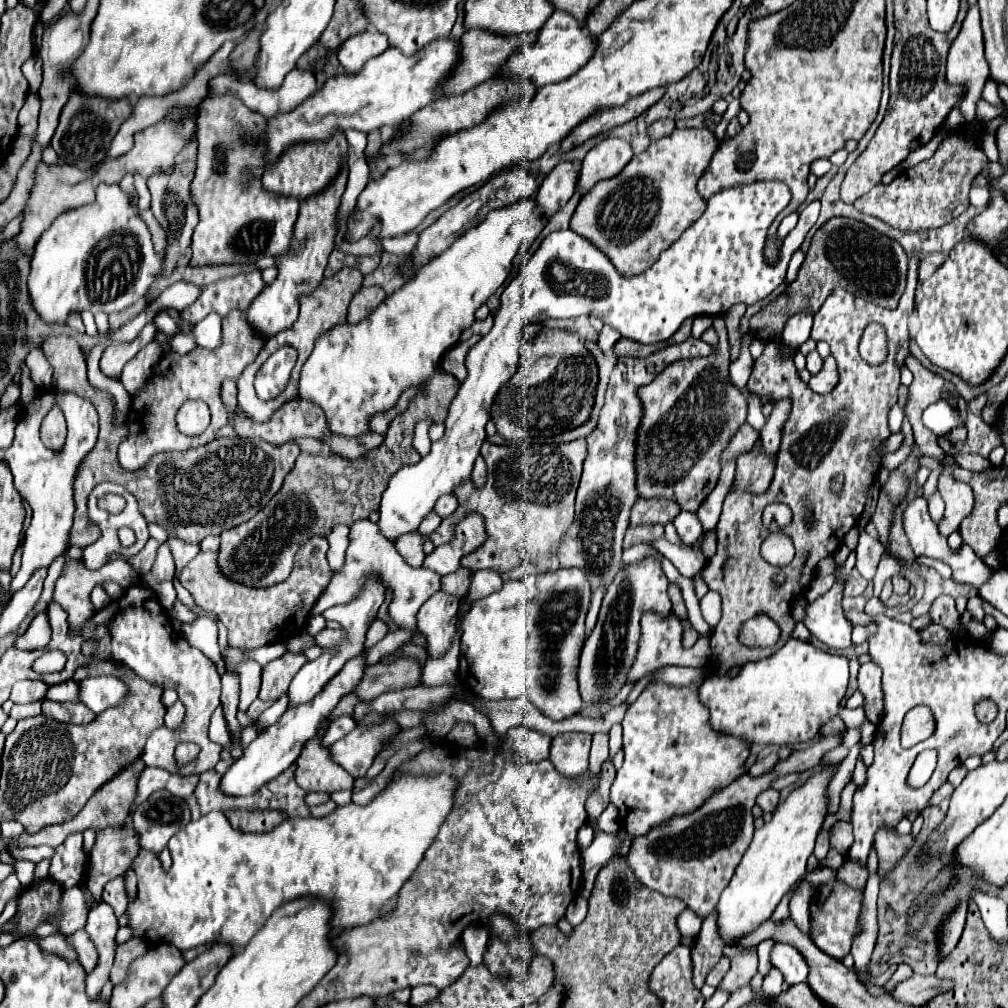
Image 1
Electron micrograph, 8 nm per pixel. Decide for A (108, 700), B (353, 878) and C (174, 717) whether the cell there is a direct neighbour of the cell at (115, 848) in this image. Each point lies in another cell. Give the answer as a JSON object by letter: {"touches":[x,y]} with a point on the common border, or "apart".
{"A":"apart","B":{"touches":[131,861]},"C":"apart"}

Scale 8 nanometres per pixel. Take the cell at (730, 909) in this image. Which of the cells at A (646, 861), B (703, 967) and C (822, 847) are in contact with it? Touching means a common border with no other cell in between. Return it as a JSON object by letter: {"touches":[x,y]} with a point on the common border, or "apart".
{"A":{"touches":[735,869]},"B":{"touches":[718,928]},"C":{"touches":[815,842]}}

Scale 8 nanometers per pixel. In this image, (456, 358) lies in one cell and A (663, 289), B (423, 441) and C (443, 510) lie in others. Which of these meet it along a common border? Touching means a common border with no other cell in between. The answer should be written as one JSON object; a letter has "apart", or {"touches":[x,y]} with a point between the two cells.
{"A":{"touches":[465,359]},"B":"apart","C":"apart"}

